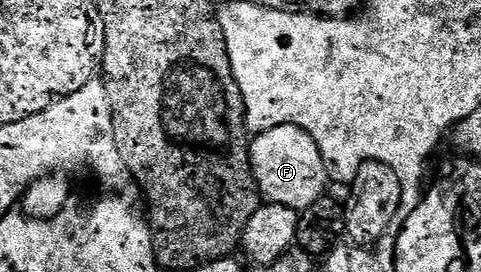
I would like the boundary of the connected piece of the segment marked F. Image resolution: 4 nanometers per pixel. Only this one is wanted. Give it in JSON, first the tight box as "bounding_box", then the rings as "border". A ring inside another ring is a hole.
{"bounding_box":[248,124,329,212],"border":[[[292,124],[258,133],[250,141],[248,160],[256,187],[268,203],[286,205],[300,212],[318,203],[329,185],[327,166],[317,150],[317,144],[309,133]]]}

